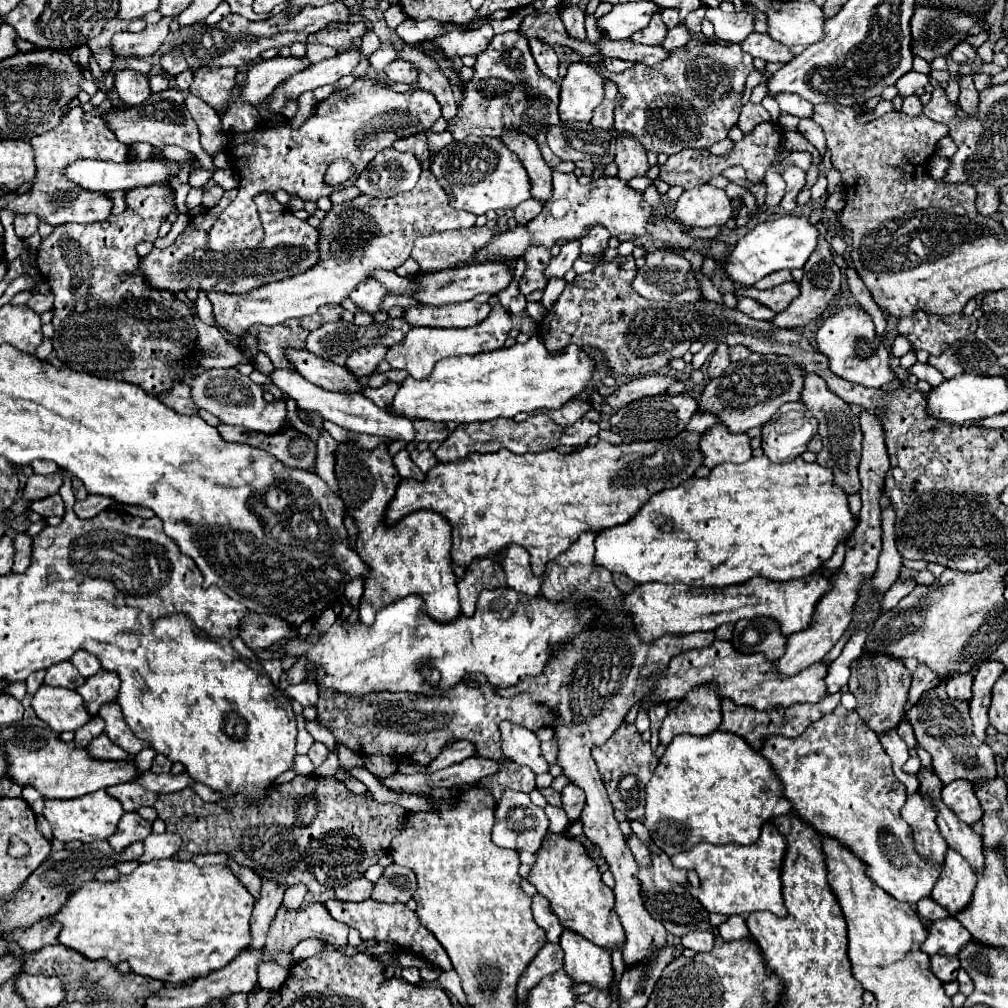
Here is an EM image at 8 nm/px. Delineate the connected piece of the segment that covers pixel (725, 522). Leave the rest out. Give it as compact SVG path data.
M760 455L760 457L752 457L744 465L734 465L734 463L718 465L710 471L708 477L702 477L702 479L694 477L694 479L680 483L678 487L664 489L664 491L652 495L652 499L638 511L638 515L634 519L630 519L624 525L602 531L596 537L596 563L606 567L612 573L614 571L626 573L634 583L660 581L660 583L684 583L684 585L694 585L694 587L736 585L736 583L744 583L746 579L752 579L758 575L772 579L772 581L790 581L790 579L808 577L814 571L818 571L832 557L836 545L840 541L846 541L858 523L858 519L852 515L852 511L848 507L848 495L844 495L844 491L840 491L840 487L836 487L836 483L832 479L834 479L832 471L820 467L818 463L806 463L802 457L796 457L794 461L788 461L788 463L772 463L766 455Z

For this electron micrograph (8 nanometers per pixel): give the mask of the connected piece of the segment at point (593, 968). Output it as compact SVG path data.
M564 929L560 937L564 949L564 971L576 983L592 983L596 989L608 989L612 981L610 951L596 947L592 941L576 935L576 931Z

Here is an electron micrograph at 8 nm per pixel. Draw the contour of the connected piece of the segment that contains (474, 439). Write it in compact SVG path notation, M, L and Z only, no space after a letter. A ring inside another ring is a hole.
M544 413L532 415L526 421L518 423L514 419L492 419L492 423L462 423L458 425L444 443L440 443L440 447L436 449L436 459L450 463L450 461L460 461L466 459L470 453L494 453L498 451L498 447L504 447L512 453L528 453L528 451L548 451L548 449L556 449L558 445L586 445L588 439L592 435L598 435L600 427L596 421L586 421L586 419L578 419L574 425L560 429L556 423L552 423L552 419Z

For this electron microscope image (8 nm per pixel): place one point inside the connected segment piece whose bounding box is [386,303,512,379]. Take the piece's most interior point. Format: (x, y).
(423, 346)

